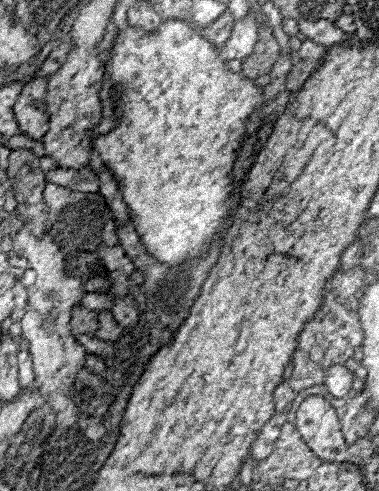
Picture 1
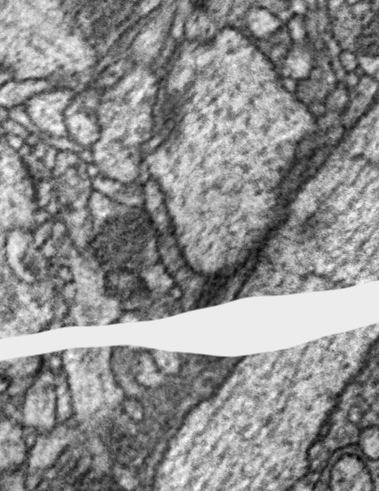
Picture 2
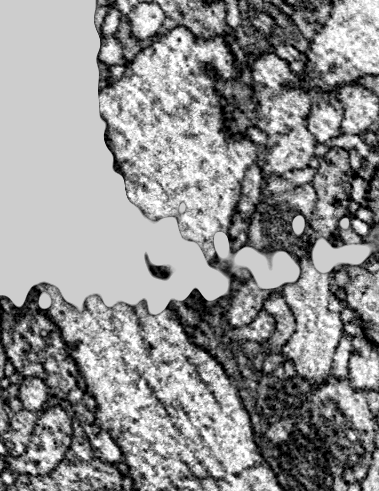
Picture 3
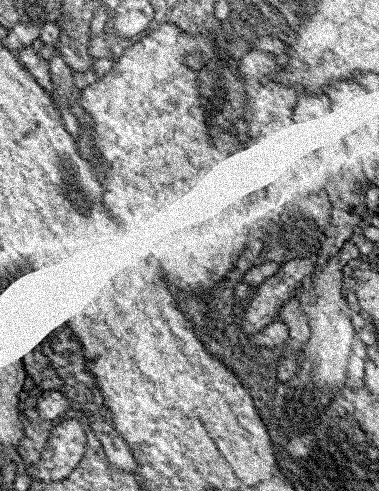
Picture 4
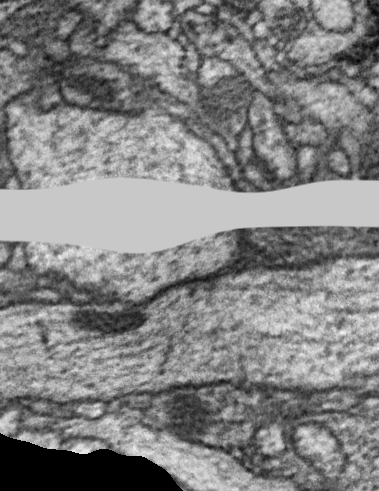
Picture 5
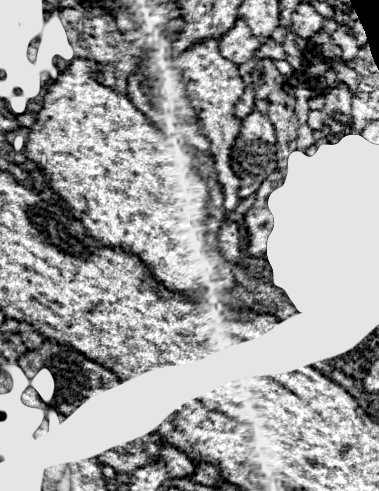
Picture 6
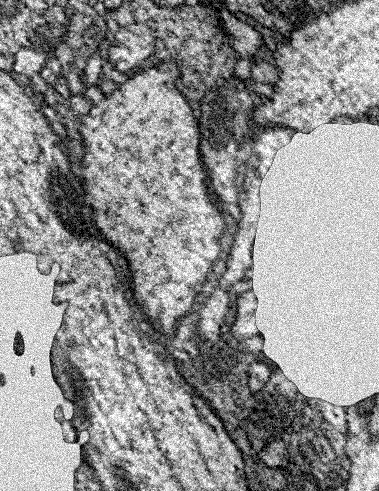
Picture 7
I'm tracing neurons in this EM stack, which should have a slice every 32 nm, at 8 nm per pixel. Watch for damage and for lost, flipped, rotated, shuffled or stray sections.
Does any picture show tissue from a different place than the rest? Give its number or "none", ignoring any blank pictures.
none

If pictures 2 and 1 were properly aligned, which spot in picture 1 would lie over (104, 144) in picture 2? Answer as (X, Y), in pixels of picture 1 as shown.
(54, 134)

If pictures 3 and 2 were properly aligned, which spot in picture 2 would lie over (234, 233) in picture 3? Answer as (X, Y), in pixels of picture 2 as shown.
(169, 244)

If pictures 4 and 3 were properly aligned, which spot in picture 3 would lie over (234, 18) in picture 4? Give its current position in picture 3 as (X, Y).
(247, 25)

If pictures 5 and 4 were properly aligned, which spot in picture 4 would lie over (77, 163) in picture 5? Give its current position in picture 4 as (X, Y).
(146, 117)

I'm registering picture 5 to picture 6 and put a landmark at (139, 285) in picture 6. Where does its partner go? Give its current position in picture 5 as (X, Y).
(191, 297)

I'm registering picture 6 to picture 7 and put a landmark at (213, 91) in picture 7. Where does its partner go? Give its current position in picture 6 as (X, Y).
(134, 71)

